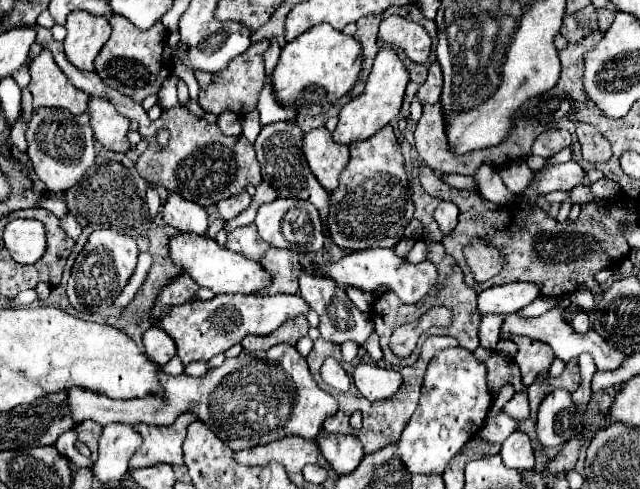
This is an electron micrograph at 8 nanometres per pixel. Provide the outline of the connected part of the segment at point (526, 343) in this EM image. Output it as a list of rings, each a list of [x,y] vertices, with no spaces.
[[[509,336],[509,338],[519,346],[515,362],[521,368],[521,380],[525,380],[527,390],[535,382],[537,374],[549,370],[551,362],[555,360],[553,350],[549,348],[549,344],[543,344],[541,340],[529,340],[527,336]]]

